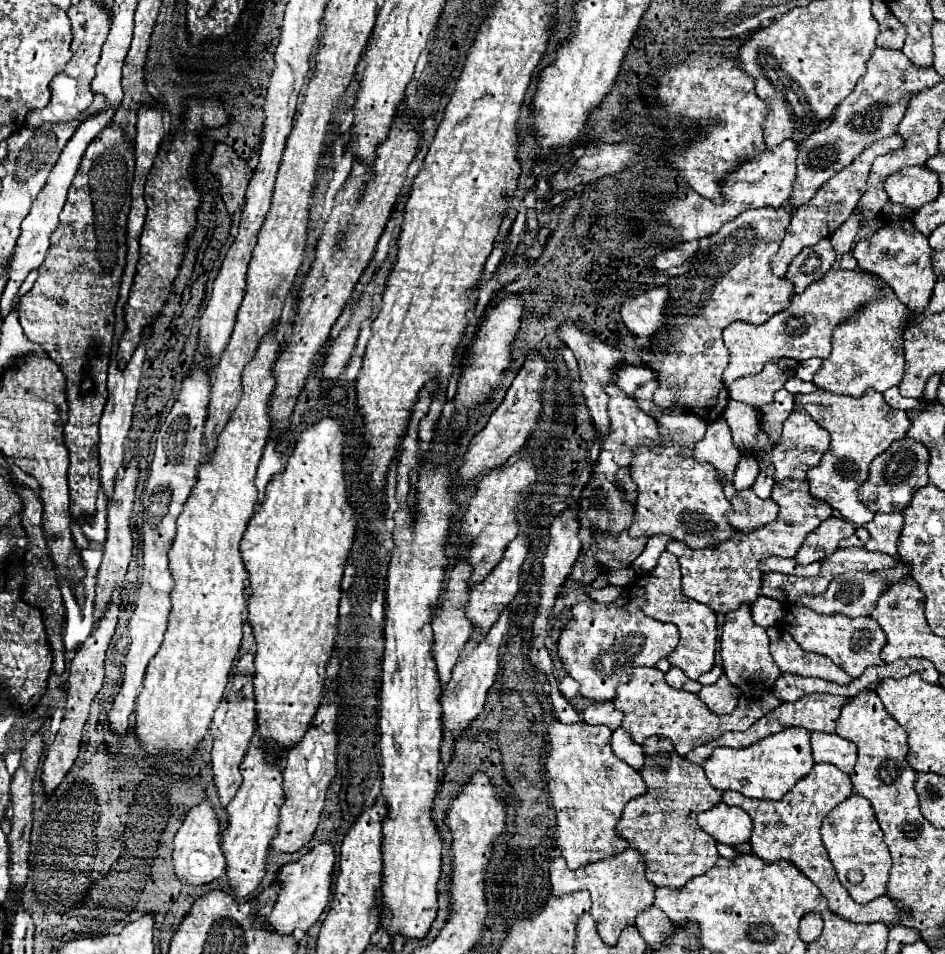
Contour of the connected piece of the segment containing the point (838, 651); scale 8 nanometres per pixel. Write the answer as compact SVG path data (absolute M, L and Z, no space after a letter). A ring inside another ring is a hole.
M793 604L787 608L781 628L787 630L805 652L817 652L831 658L839 668L843 668L851 678L859 678L867 666L883 664L881 648L887 638L881 626L873 618L849 618L843 614L817 614L805 606Z

